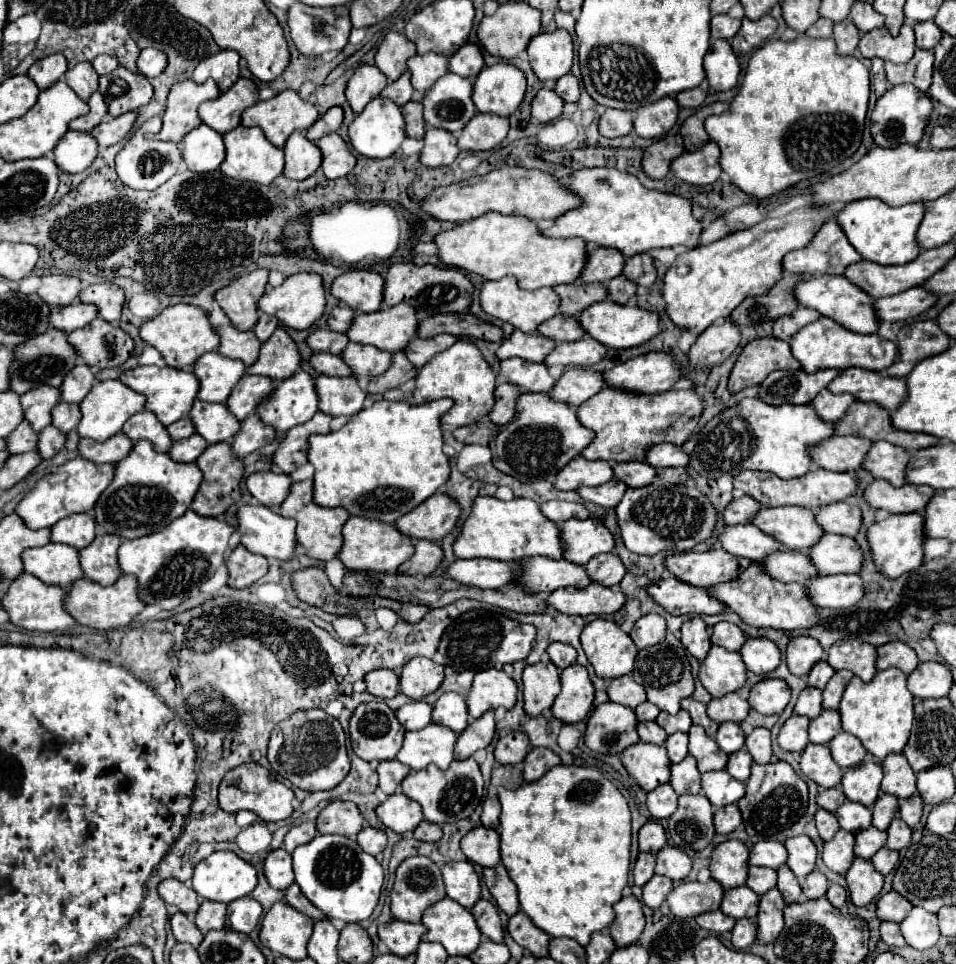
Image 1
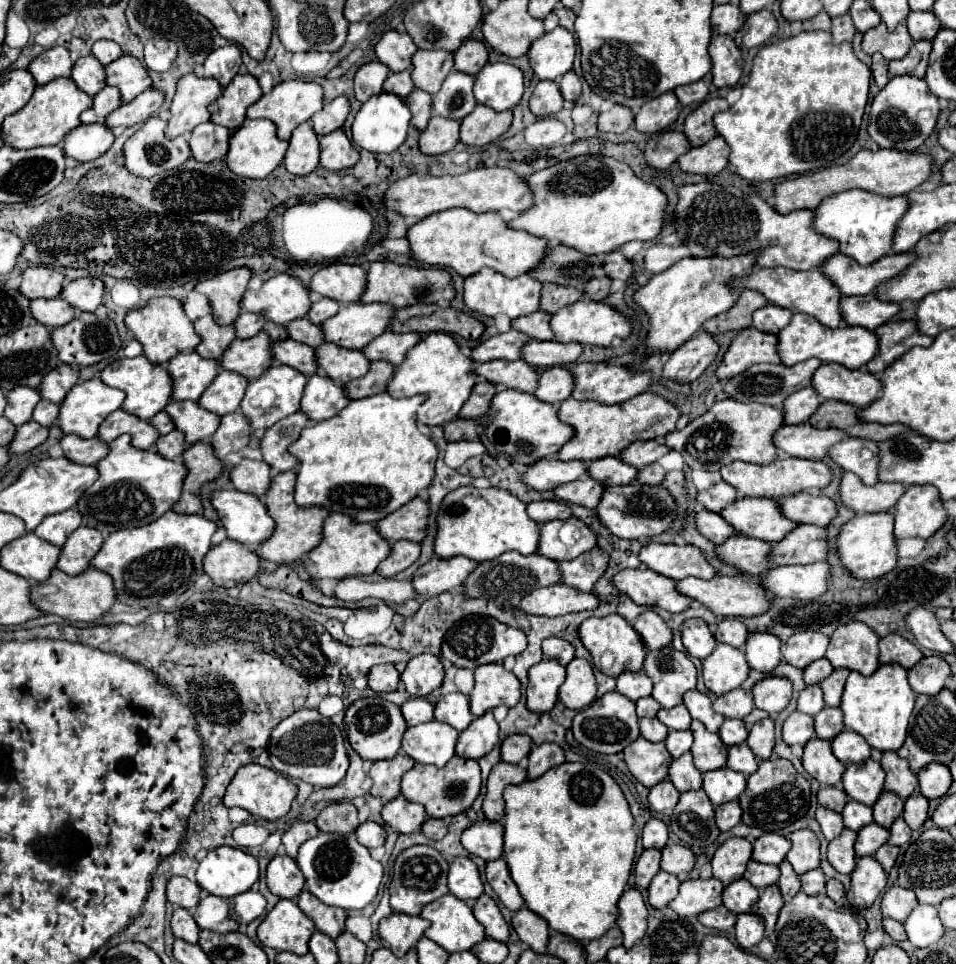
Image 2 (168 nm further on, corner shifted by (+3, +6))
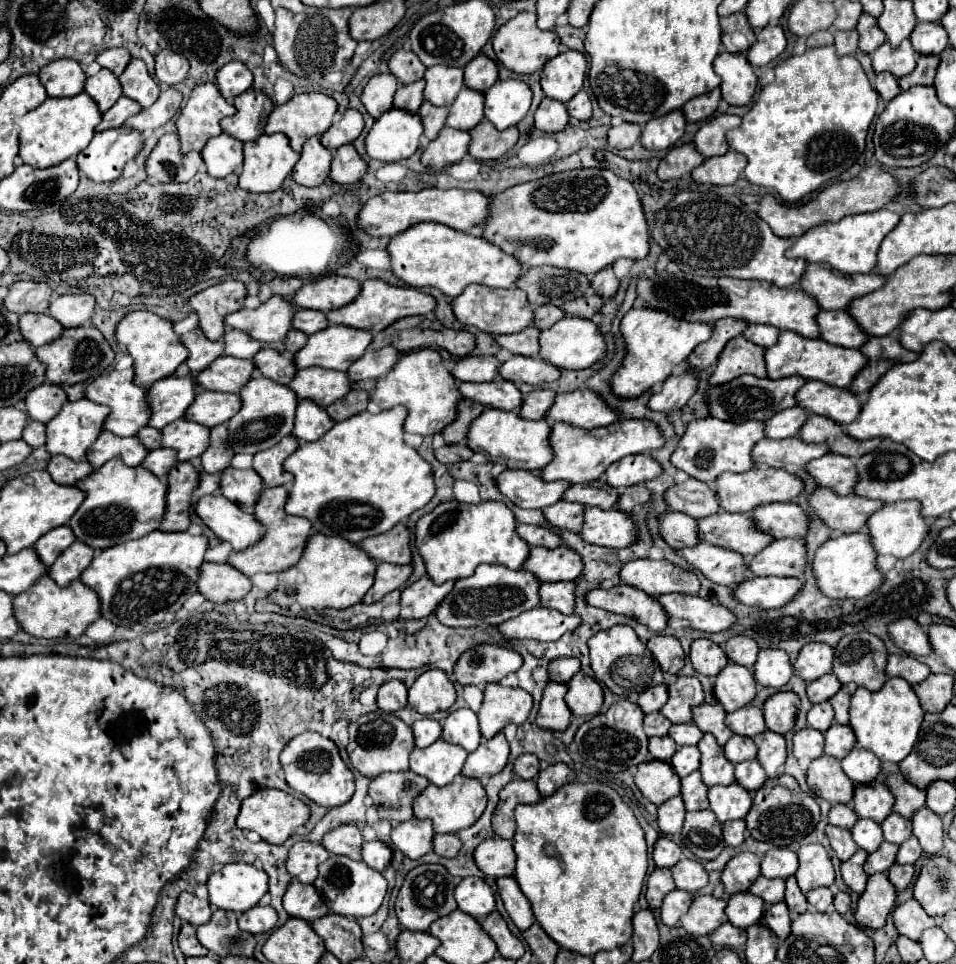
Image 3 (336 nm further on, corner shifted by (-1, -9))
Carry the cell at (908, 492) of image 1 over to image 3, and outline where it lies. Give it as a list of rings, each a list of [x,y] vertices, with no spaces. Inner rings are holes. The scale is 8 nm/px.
[[[821,487],[809,499],[813,511],[833,529],[841,533],[855,533],[867,527],[869,517],[883,507],[879,501],[863,499],[859,495],[837,495],[833,489]]]

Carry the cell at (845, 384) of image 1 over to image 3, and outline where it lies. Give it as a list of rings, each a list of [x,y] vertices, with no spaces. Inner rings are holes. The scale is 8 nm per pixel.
[[[807,381],[797,395],[797,403],[811,413],[837,421],[839,425],[849,425],[861,411],[861,399],[849,387],[839,389],[823,381]]]

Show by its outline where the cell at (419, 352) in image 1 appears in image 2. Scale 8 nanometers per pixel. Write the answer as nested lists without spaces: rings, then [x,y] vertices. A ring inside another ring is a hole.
[[[383,332],[371,344],[363,348],[363,354],[373,360],[387,360],[393,366],[399,366],[405,358],[405,352],[421,340],[421,334],[397,334],[397,332]]]

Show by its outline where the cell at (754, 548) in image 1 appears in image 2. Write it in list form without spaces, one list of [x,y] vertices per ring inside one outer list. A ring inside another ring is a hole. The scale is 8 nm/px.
[[[707,510],[695,512],[695,528],[701,536],[715,544],[721,544],[725,538],[735,534],[735,528],[731,528],[731,524],[727,524],[719,514]]]

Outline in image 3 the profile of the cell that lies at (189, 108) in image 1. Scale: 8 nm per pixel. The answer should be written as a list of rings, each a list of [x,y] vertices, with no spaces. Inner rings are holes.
[[[203,83],[195,87],[189,95],[187,105],[177,117],[181,151],[201,151],[211,137],[221,133],[219,121],[233,113],[235,107],[219,95],[215,83]]]

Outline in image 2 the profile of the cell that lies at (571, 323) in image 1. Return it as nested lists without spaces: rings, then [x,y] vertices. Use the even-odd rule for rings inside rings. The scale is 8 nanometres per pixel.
[[[537,310],[533,314],[519,318],[519,320],[511,320],[511,328],[519,330],[519,332],[527,334],[529,338],[535,338],[535,340],[553,340],[549,320],[551,320],[551,314]]]

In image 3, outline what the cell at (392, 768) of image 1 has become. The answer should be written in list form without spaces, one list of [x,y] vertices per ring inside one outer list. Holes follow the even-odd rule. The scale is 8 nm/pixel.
[[[413,771],[381,773],[369,785],[369,797],[379,809],[379,817],[401,823],[413,817],[411,803],[427,787],[427,779]]]

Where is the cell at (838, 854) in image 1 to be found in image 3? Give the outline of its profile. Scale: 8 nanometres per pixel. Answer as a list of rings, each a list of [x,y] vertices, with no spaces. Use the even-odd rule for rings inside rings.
[[[859,849],[851,859],[841,863],[841,877],[843,877],[845,885],[849,889],[853,889],[855,893],[863,893],[865,891],[865,883],[867,883],[867,875],[863,871],[865,859],[867,859],[867,851]]]

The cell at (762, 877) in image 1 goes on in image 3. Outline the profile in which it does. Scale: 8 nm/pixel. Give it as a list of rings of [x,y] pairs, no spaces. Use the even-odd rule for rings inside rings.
[[[757,877],[749,891],[751,891],[753,895],[761,897],[765,903],[771,905],[771,903],[783,901],[785,879],[767,879],[767,877]]]

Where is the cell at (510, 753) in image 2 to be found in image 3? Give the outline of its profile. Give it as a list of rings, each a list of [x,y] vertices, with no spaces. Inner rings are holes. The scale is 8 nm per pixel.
[[[531,753],[519,755],[513,763],[513,773],[521,779],[535,779],[535,775],[539,773],[539,759]]]

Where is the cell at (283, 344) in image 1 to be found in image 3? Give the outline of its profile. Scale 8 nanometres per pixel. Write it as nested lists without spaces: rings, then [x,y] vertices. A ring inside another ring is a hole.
[[[219,357],[207,371],[197,375],[197,383],[211,391],[227,391],[239,393],[255,373],[255,363],[249,359],[235,359],[235,357]]]

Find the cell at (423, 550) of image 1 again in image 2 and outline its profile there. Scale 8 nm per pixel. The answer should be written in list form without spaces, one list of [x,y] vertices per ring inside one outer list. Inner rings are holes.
[[[407,540],[393,542],[389,556],[377,568],[377,574],[383,578],[395,576],[405,568],[409,568],[419,558],[419,554],[421,554],[421,546],[417,542],[407,542]]]

